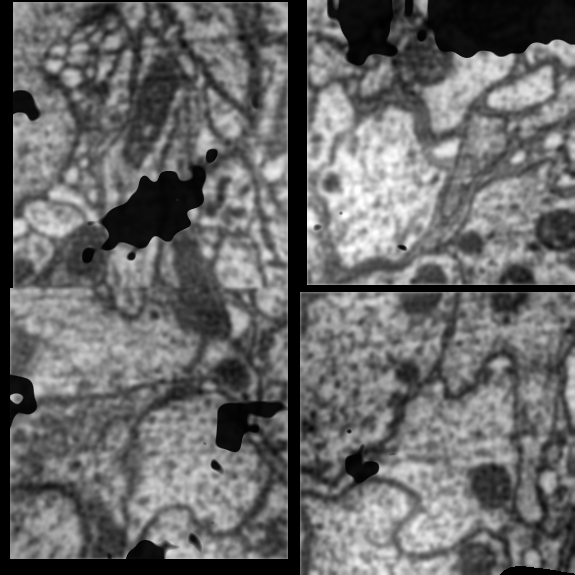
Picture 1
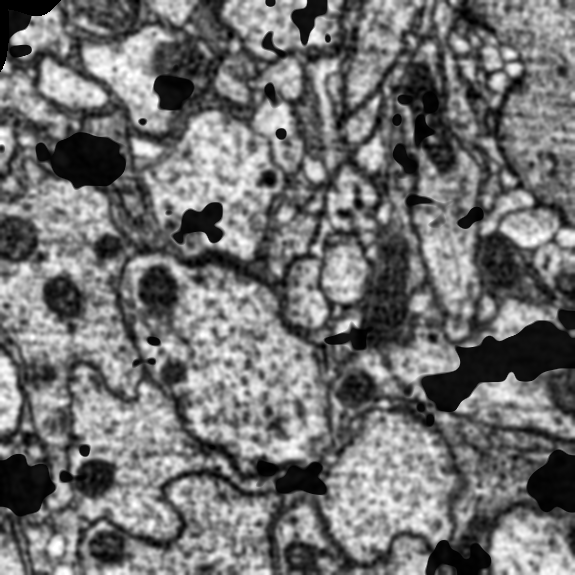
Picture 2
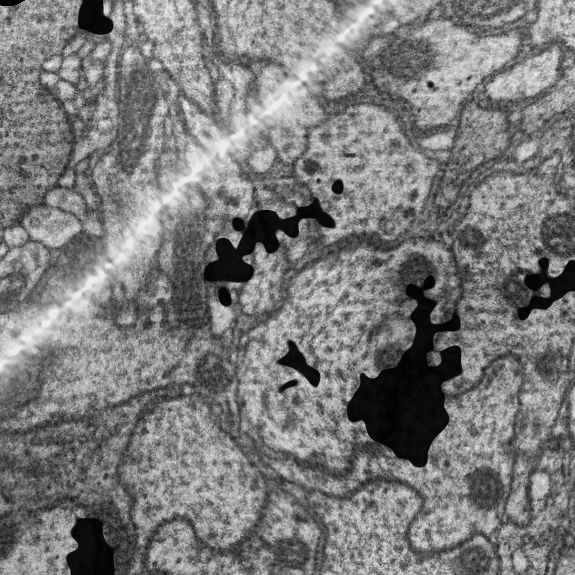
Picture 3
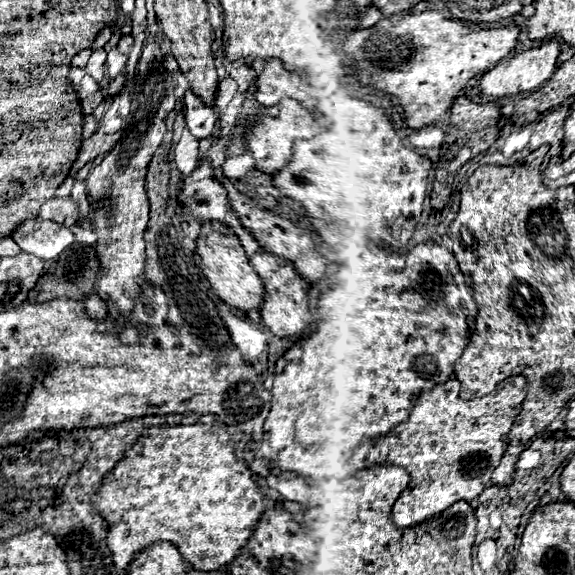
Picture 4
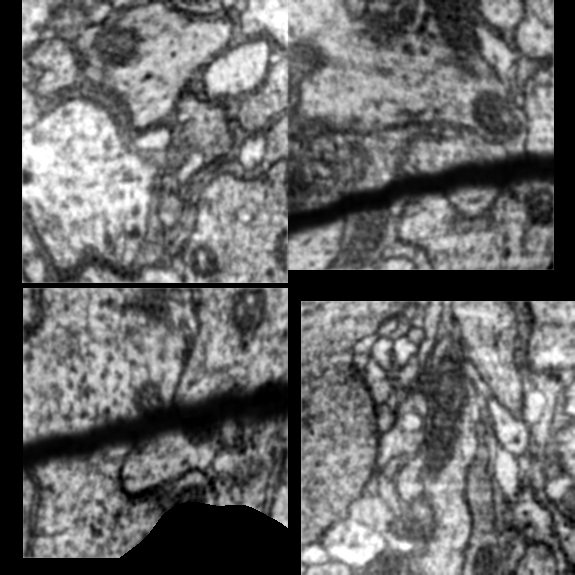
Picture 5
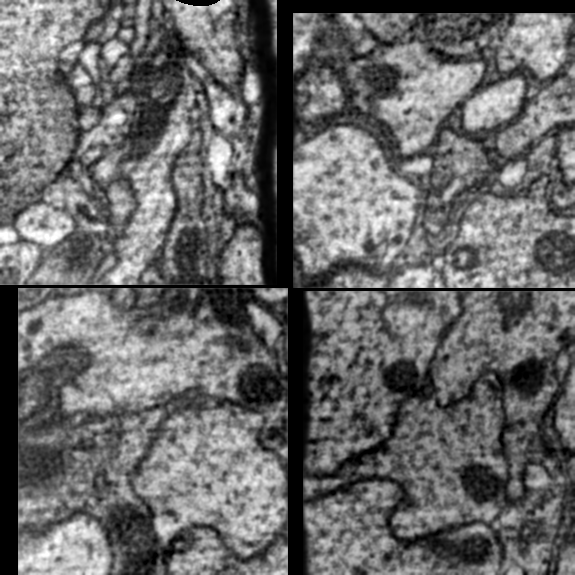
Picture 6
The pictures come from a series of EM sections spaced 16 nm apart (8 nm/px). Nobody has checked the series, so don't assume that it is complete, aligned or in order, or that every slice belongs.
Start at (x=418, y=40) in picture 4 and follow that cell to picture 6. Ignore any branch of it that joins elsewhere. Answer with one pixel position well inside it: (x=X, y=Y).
(x=412, y=90)

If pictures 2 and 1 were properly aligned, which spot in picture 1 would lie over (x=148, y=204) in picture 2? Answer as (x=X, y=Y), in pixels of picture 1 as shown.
(x=438, y=206)

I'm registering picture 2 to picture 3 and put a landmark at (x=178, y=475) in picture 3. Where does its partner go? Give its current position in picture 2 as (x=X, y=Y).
(x=403, y=489)

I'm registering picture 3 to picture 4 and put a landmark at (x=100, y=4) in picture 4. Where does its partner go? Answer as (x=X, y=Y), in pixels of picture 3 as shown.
(x=72, y=10)

